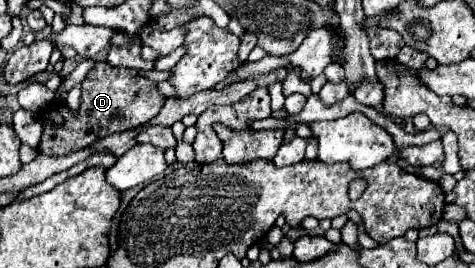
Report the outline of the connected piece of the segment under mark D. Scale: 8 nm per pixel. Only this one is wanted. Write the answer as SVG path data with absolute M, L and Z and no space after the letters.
M97 62L87 78L81 82L81 110L79 116L73 116L67 106L59 104L59 112L65 116L65 124L53 128L51 124L43 124L43 138L39 144L39 152L47 156L63 156L81 148L91 146L97 140L103 140L109 134L133 130L137 126L147 124L151 118L159 114L163 108L163 94L157 90L157 84L147 80L141 70L133 68L115 68L107 62Z

